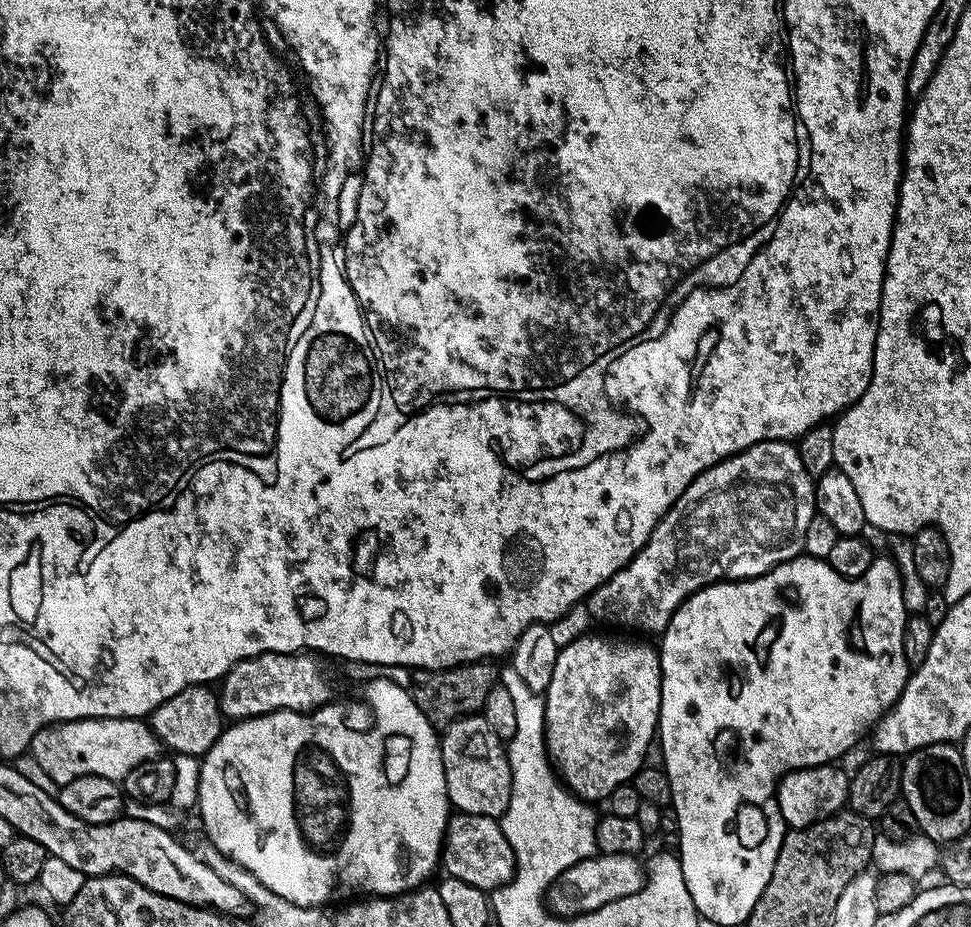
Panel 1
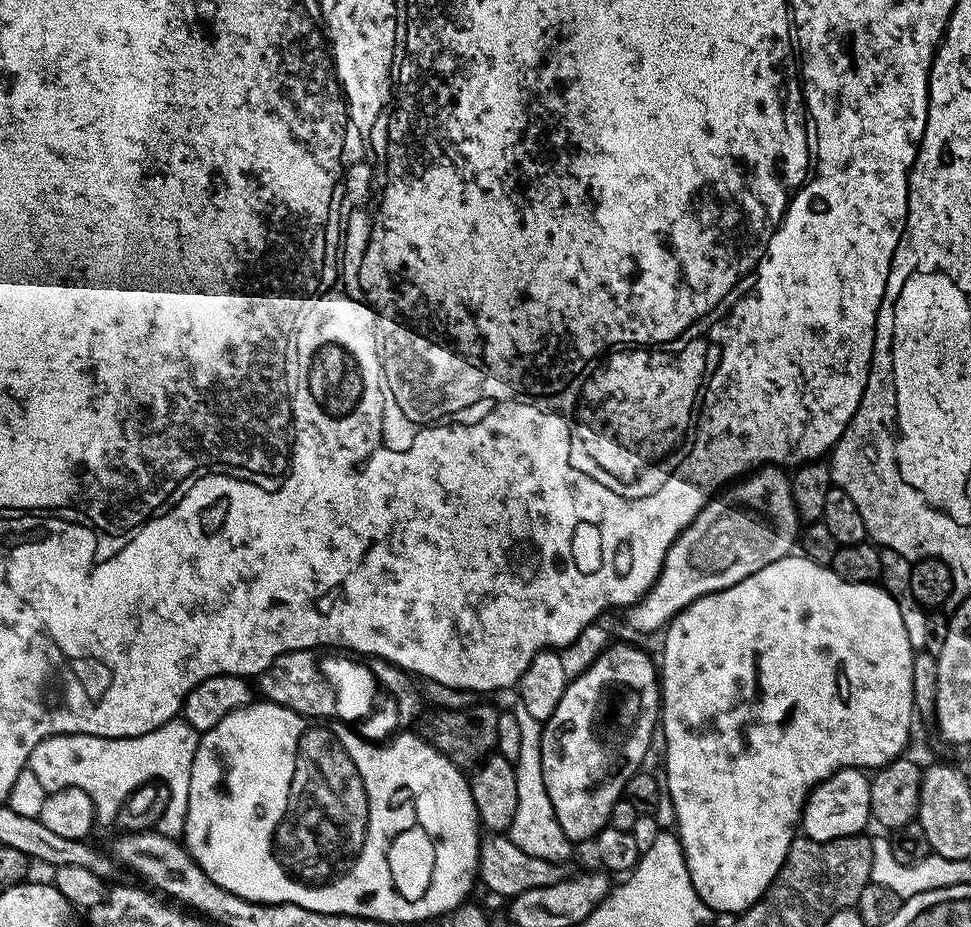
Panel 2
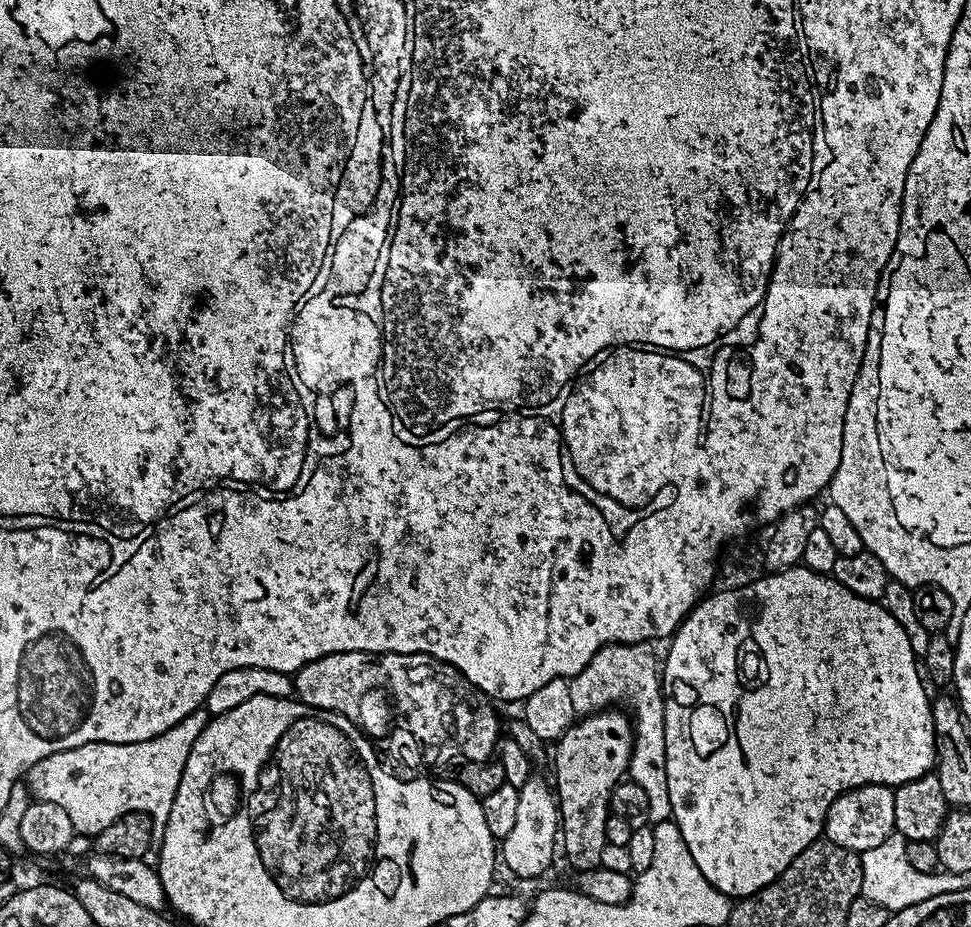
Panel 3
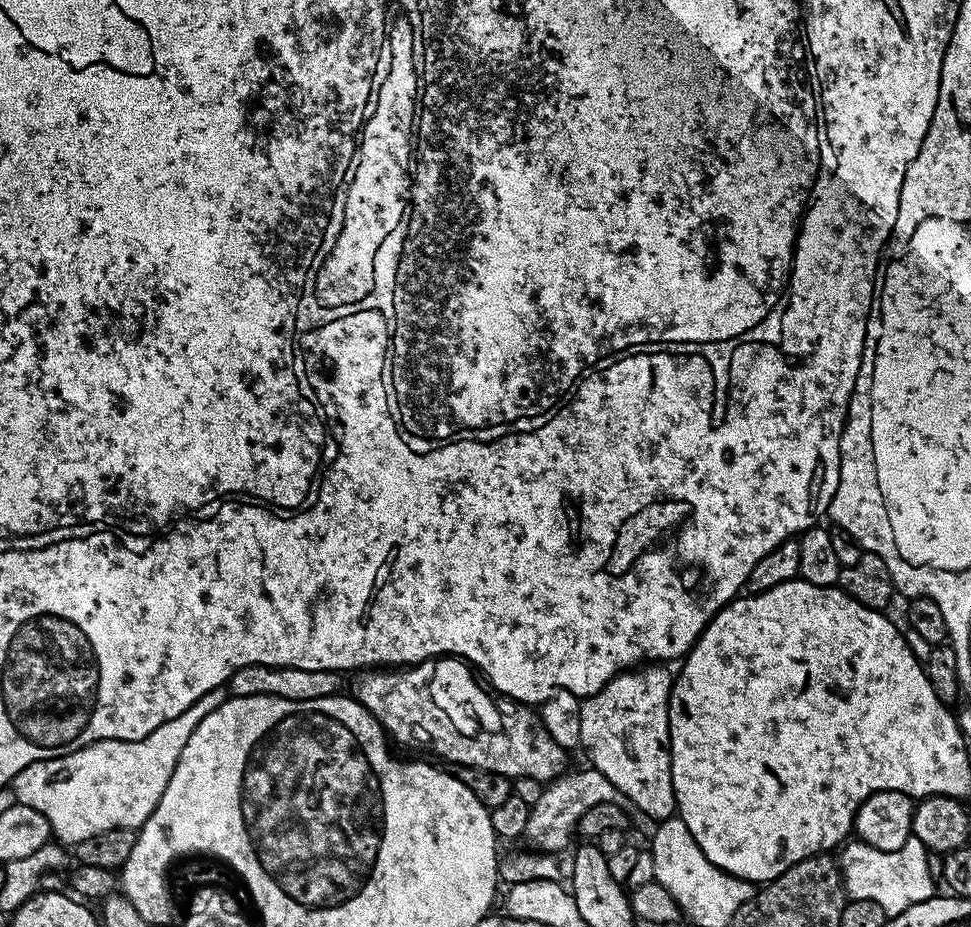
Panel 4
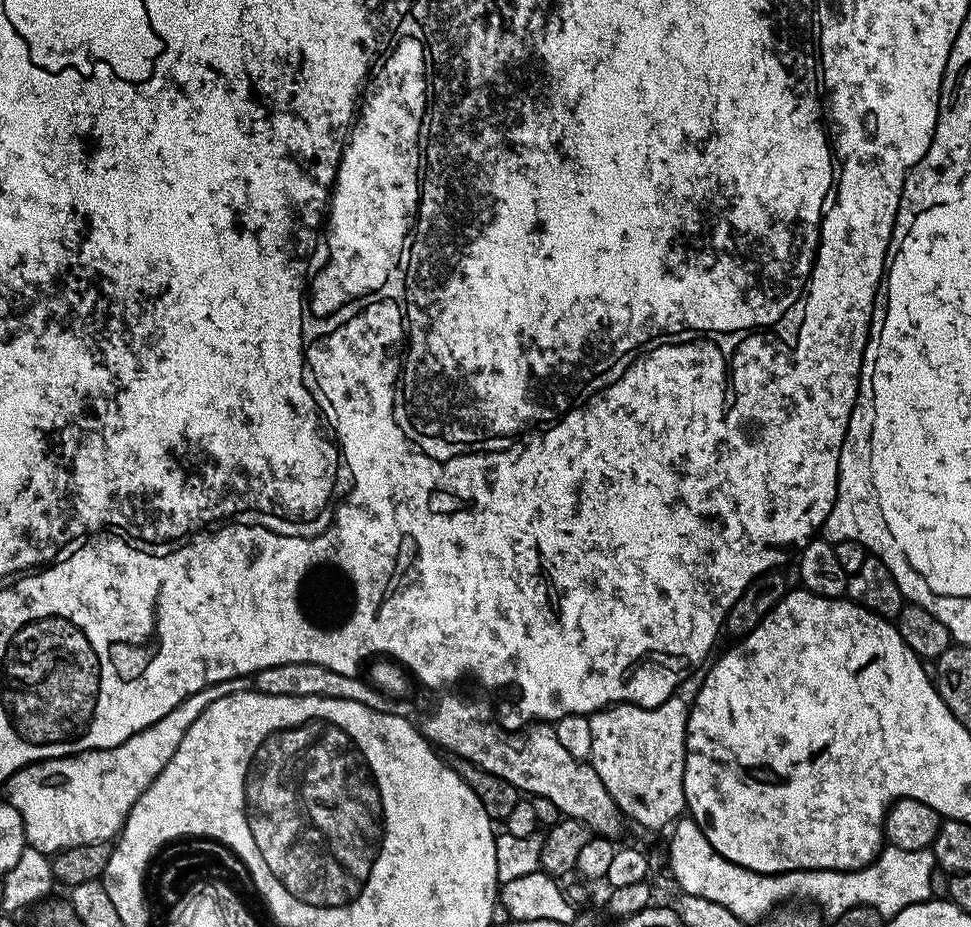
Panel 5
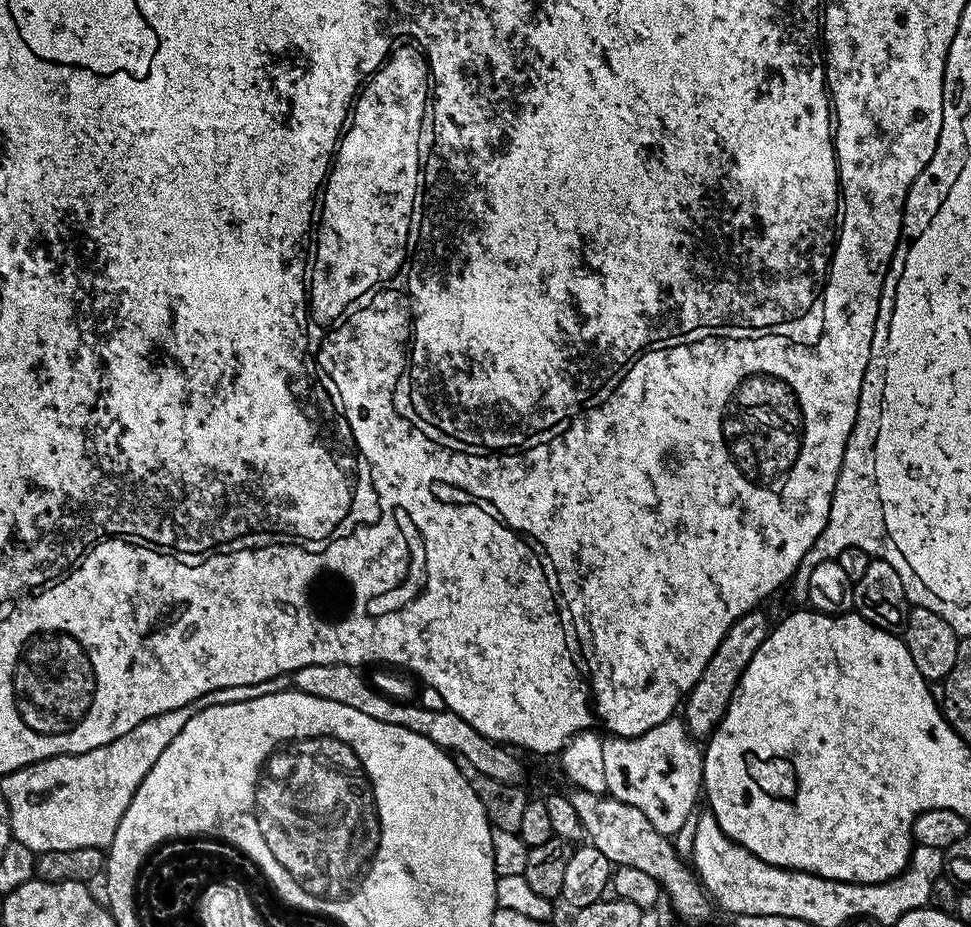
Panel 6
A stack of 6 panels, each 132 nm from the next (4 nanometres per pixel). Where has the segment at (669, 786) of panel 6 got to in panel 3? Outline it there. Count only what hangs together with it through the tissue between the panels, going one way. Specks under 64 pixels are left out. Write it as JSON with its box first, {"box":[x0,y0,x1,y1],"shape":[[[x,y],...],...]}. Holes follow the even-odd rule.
{"box":[568,644,671,825],"shape":[[[608,644],[582,671],[568,680],[570,699],[577,717],[591,716],[613,706],[623,706],[634,721],[632,760],[628,764],[630,778],[646,790],[650,798],[650,822],[655,825],[671,819],[670,790],[666,786],[666,730],[664,729],[664,689],[662,664],[652,653],[653,645]],[[620,704],[625,704],[620,705]],[[628,708],[629,709],[628,709]],[[632,711],[632,712],[631,712]]]}

